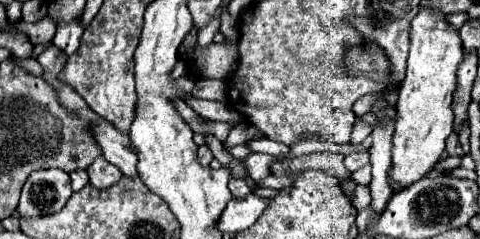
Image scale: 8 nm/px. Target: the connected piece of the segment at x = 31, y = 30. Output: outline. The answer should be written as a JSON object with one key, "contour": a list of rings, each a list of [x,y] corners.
{"contour":[[[45,16],[41,20],[37,20],[36,23],[21,21],[16,25],[16,28],[27,34],[31,44],[45,44],[45,42],[51,42],[57,22],[49,16]]]}

